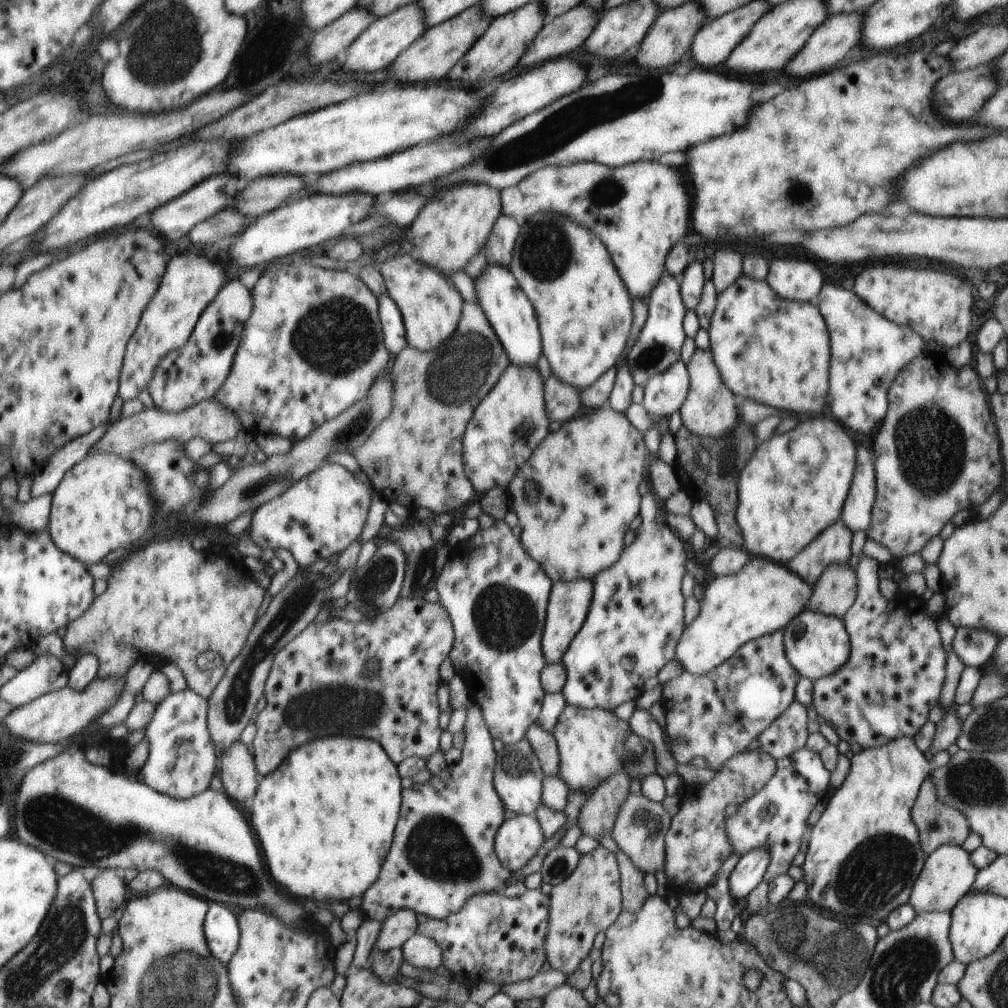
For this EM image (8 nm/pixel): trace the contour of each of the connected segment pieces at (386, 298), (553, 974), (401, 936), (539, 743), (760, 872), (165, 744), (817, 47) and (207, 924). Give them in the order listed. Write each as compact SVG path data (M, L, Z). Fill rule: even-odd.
M381 294L377 298L377 303L384 344L394 358L404 347L408 346L404 321L398 305L390 298L390 295Z
M559 970L540 971L532 978L501 985L501 992L510 996L514 1001L532 997L544 998L551 990L567 982L567 975Z
M412 909L396 911L382 922L382 928L375 946L380 950L401 947L417 934L418 914Z
M532 723L525 737L531 744L545 774L559 776L560 759L554 735L544 730L540 723Z
M765 847L751 850L739 858L728 879L728 890L735 903L745 899L763 881L768 863L769 852Z
M188 687L182 691L170 693L157 704L155 713L145 726L145 736L150 741L150 752L144 766L138 770L137 778L140 781L147 783L148 786L162 794L171 795L175 799L195 797L210 786L210 780L212 780L214 770L216 770L216 752L214 752L214 744L212 744L207 727L208 707L207 699Z
M854 11L853 13L835 14L827 18L812 34L807 42L804 50L800 51L788 66L788 72L792 76L804 78L808 74L818 74L822 70L834 68L848 52L852 54L856 50L856 46L861 44L861 36L863 29L864 11Z
M212 902L208 916L205 916L203 931L213 957L227 965L240 942L240 930L236 916L222 904Z

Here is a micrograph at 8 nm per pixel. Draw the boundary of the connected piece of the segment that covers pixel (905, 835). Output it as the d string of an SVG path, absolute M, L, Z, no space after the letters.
M900 737L884 746L862 749L850 761L847 777L830 795L826 809L809 832L808 851L802 866L804 881L810 885L808 897L817 907L848 916L874 918L874 923L879 924L895 908L909 902L913 884L928 856L919 843L919 830L912 820L911 810L932 766L913 737Z

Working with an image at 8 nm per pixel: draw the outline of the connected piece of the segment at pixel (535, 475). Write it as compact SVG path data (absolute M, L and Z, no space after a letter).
M606 405L596 409L596 412L590 412L590 414L584 414L580 418L570 419L558 426L554 426L546 435L544 442L538 445L530 458L520 467L520 470L517 470L514 478L506 488L510 499L510 508L516 513L518 522L522 527L520 539L524 550L541 564L544 572L551 578L552 582L568 582L578 579L593 580L601 570L612 566L619 559L624 546L626 530L630 530L639 520L642 500L640 483L645 477L644 468L646 468L646 463L651 461L650 456L651 452L647 449L640 431L628 421L624 413L616 412Z

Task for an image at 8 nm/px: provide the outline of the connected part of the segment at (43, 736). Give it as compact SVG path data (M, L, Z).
M95 677L87 688L81 691L66 685L60 690L39 696L27 705L9 710L8 716L2 722L17 737L37 743L61 743L70 740L74 734L84 730L110 710L122 696L124 687L125 677Z

